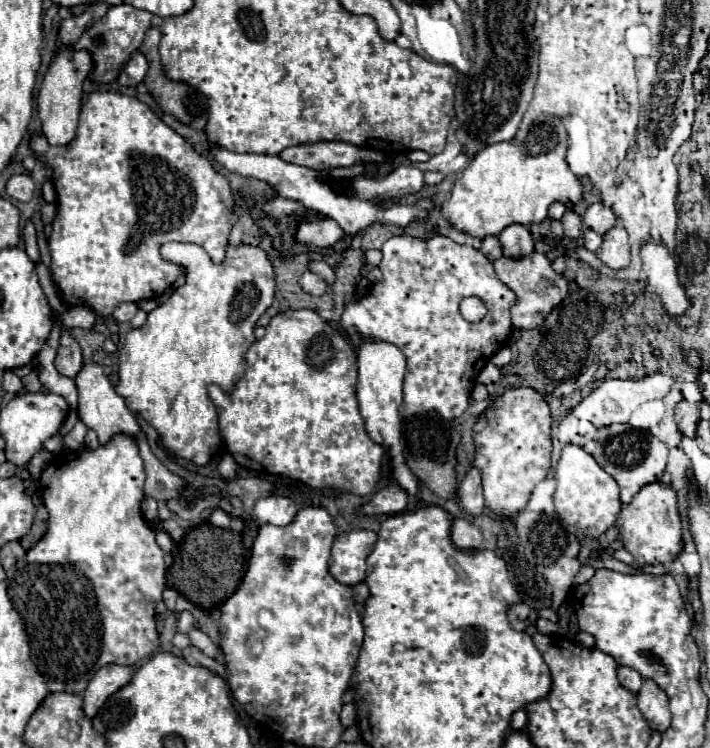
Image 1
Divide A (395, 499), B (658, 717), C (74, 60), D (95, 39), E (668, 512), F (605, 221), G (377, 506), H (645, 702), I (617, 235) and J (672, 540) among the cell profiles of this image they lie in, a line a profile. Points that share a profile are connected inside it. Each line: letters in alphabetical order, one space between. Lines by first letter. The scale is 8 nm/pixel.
A G
B H
C
D
E J
F
I

